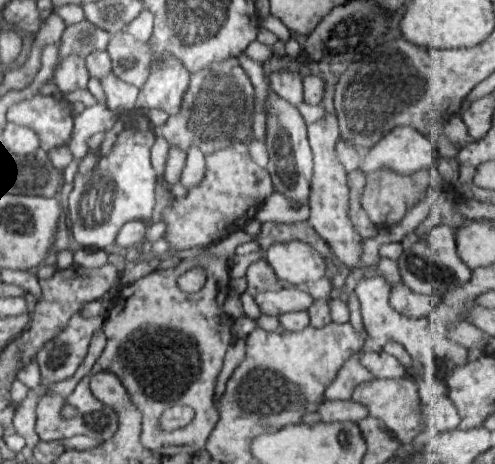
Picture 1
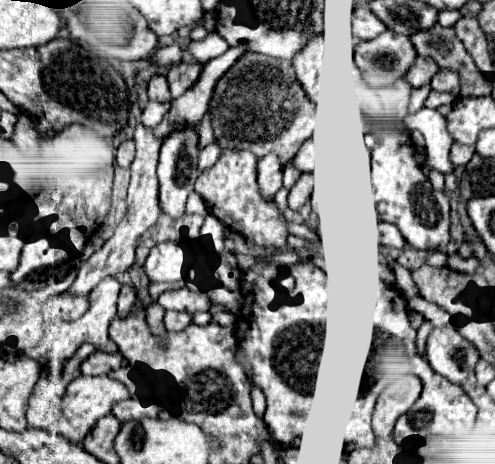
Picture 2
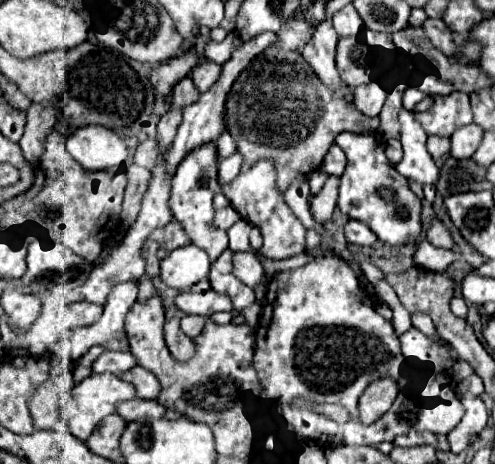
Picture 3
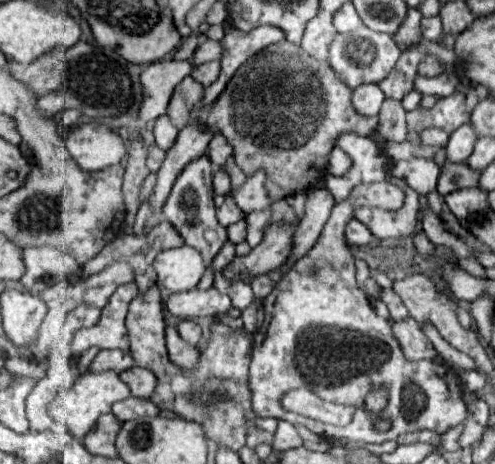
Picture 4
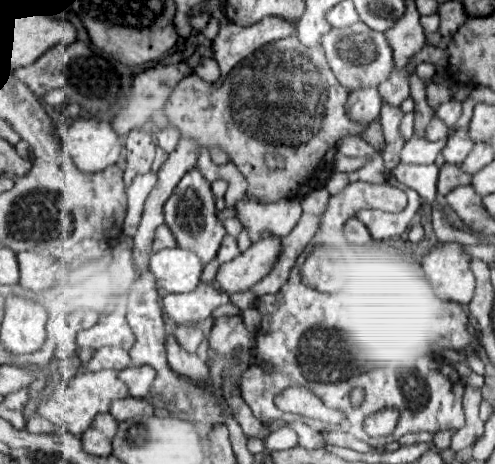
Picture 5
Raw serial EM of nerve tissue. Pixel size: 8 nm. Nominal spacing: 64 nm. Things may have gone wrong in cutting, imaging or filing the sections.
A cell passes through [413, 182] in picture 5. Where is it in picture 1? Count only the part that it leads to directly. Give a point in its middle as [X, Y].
[98, 118]

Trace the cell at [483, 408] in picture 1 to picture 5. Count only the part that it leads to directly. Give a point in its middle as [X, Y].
[12, 409]

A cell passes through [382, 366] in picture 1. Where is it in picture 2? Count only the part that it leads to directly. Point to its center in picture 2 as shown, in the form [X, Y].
[100, 363]

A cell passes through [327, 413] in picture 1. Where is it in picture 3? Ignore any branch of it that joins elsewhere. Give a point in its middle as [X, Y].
[137, 409]

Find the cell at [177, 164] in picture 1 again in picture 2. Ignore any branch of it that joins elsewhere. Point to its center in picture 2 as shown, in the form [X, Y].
[290, 175]

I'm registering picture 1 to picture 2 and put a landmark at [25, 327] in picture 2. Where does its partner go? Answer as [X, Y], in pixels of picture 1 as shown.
[458, 328]

